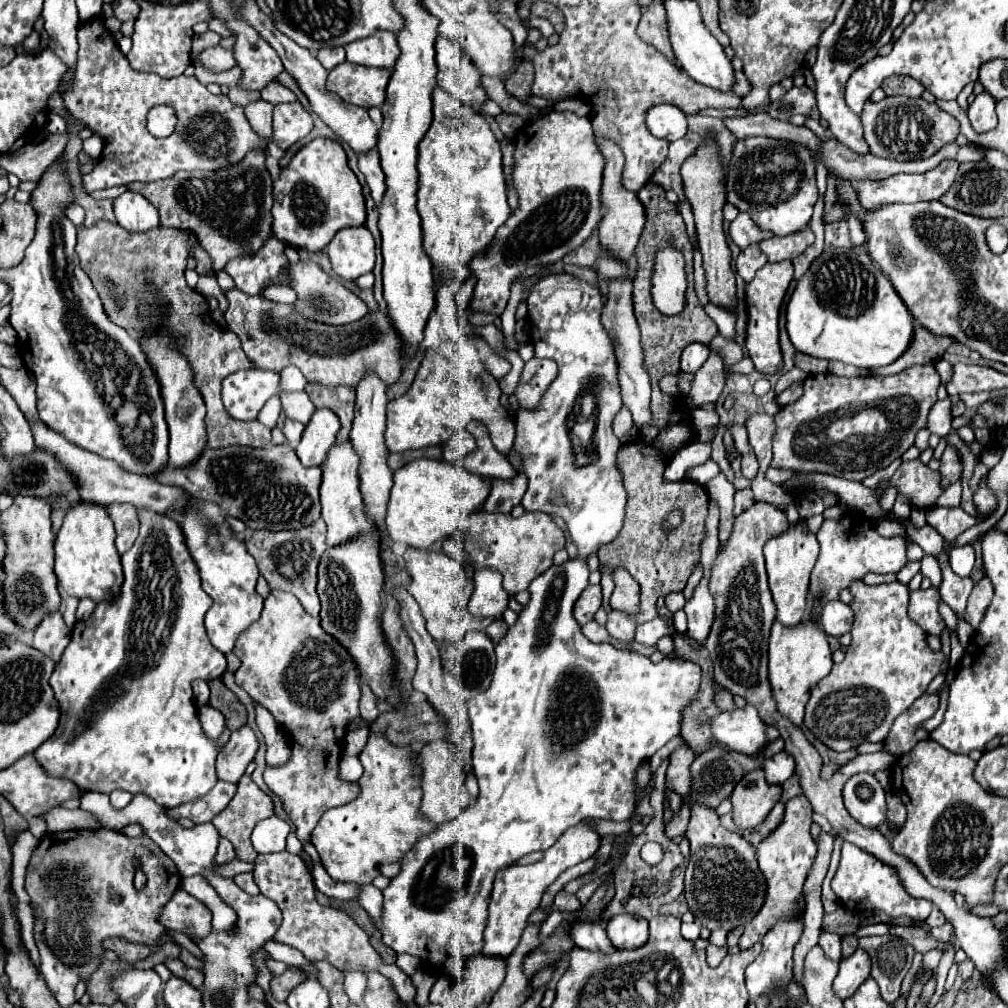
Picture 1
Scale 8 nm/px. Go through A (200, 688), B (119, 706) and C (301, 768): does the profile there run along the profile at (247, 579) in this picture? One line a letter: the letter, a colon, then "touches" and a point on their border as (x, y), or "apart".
A: apart
B: touches (200, 583)
C: touches (249, 625)

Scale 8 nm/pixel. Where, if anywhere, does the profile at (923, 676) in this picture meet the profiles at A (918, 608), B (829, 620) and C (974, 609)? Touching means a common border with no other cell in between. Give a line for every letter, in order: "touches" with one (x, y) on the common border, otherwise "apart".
A: touches (910, 618)
B: touches (853, 617)
C: apart

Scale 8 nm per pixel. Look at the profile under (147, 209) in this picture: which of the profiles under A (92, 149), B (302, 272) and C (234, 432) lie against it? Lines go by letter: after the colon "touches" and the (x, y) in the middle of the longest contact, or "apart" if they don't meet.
A: apart
B: apart
C: touches (137, 232)

